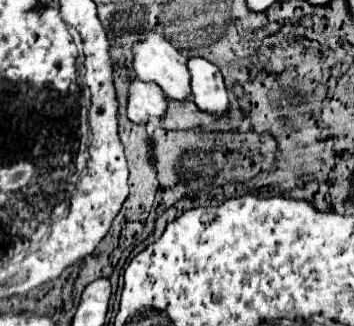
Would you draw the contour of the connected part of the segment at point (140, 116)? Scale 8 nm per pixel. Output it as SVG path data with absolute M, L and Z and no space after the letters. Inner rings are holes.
M134 80L130 84L128 98L128 118L134 124L148 124L150 118L164 118L168 110L164 92L156 88L156 84L144 84L142 80Z

